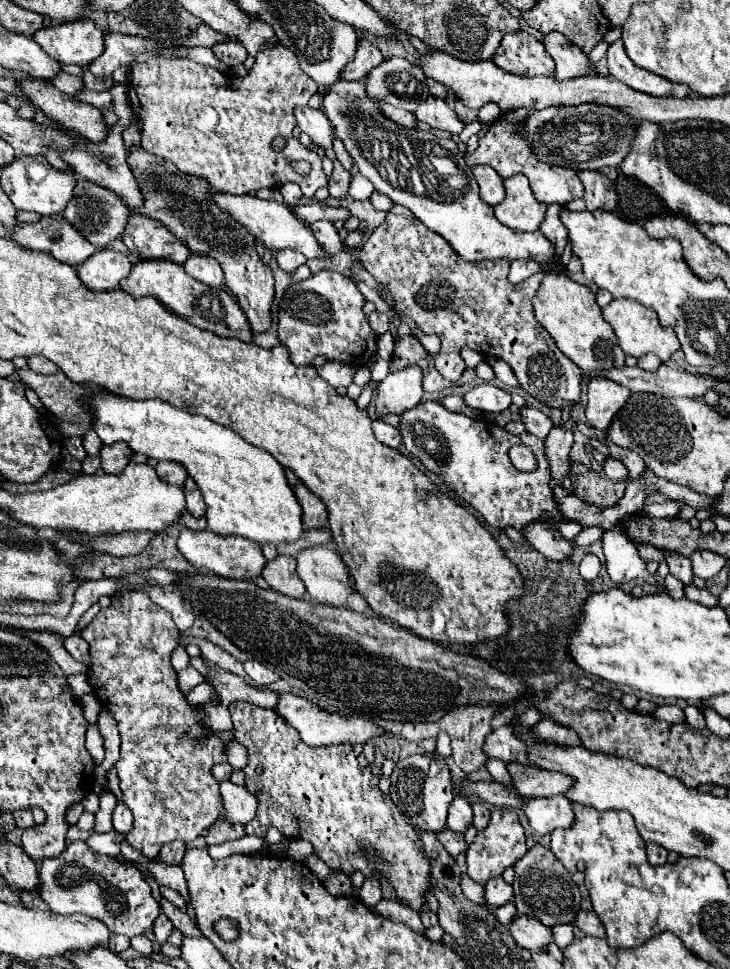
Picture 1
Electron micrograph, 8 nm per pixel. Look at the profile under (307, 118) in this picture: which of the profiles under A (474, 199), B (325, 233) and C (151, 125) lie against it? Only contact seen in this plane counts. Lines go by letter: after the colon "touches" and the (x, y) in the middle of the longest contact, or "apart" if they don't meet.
A: touches (328, 119)
B: apart
C: touches (294, 110)

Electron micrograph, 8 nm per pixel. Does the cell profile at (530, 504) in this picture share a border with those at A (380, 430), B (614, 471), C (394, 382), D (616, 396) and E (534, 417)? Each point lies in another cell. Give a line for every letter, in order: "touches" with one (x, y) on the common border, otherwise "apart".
A: touches (400, 435)
B: apart
C: touches (410, 408)
D: apart
E: touches (535, 435)

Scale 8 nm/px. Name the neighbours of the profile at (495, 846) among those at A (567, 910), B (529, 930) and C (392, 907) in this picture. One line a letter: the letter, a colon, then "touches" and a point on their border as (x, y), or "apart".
A: touches (520, 858)
B: apart
C: apart

